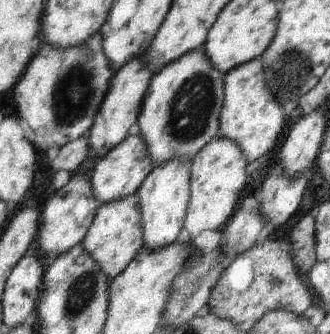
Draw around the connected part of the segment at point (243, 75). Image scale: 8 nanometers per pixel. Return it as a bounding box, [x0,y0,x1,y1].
[218,57,289,162]

